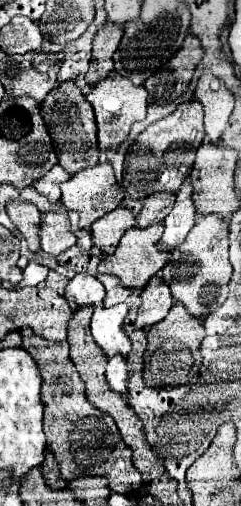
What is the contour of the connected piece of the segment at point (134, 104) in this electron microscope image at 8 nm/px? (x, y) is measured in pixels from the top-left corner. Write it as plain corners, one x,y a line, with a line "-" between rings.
111,74
109,78
101,80
97,86
91,88
91,92
85,98
95,112
99,150
119,148
127,140
131,126
135,122
141,122
147,112
147,90
143,86
131,86
131,82
125,82
125,78
117,74

